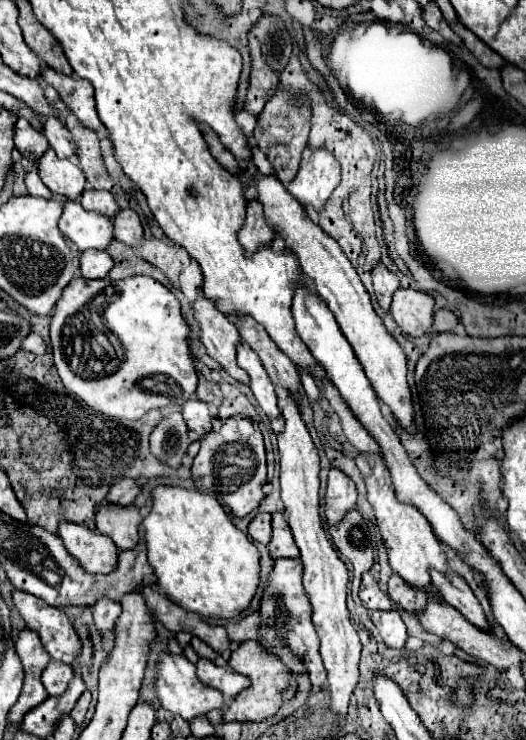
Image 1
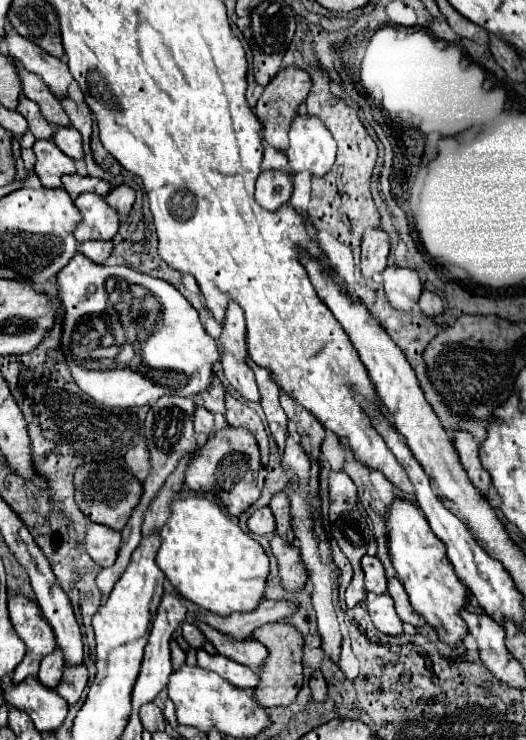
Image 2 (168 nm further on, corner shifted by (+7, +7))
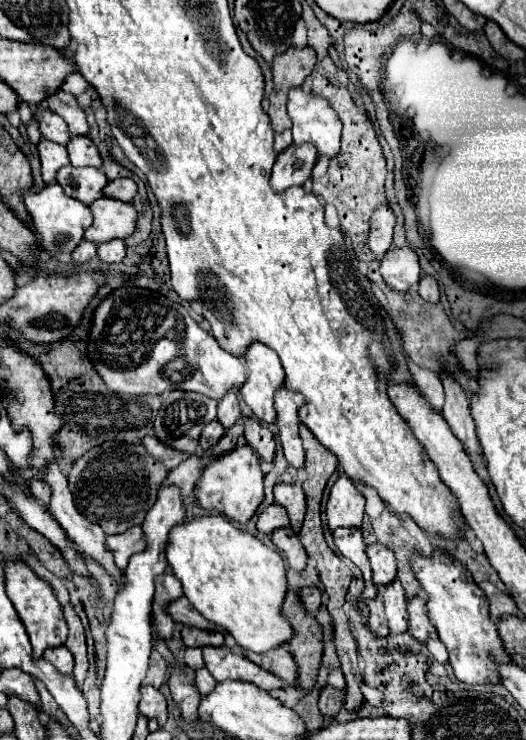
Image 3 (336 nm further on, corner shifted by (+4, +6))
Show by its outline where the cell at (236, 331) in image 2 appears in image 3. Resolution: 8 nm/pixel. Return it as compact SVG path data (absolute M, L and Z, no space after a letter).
M250 343L244 353L248 377L240 387L244 403L266 423L274 423L274 393L284 385L284 369L278 355L262 343Z

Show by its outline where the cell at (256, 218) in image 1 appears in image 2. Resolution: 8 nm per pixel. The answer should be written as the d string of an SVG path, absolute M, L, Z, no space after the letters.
M263 170L257 178L255 200L265 210L275 210L293 194L293 174L283 170Z

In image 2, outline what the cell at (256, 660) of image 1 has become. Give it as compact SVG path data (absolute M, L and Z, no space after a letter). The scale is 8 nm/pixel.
M271 622L271 624L265 624L265 626L257 628L257 632L253 632L253 638L257 642L265 644L267 650L269 650L267 662L259 670L261 684L255 690L257 702L261 706L265 706L265 708L289 706L295 700L295 696L297 696L297 692L299 692L299 688L303 684L303 664L301 664L303 636L301 636L301 632L289 622Z

